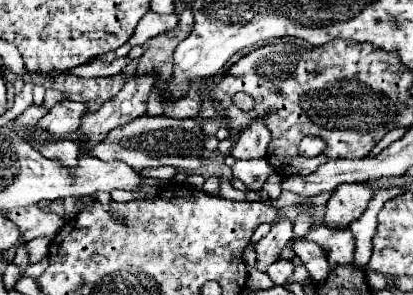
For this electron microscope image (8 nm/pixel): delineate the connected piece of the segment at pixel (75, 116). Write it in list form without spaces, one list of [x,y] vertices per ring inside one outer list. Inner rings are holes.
[[[61,101],[57,103],[39,123],[39,129],[49,131],[55,139],[69,137],[77,127],[81,125],[81,117],[87,113],[85,103],[75,103],[75,101]]]

